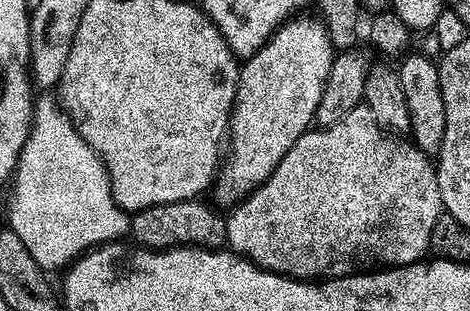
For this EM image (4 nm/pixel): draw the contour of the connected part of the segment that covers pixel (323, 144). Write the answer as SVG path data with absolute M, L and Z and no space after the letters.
M358 106L347 112L343 120L335 125L316 127L307 131L304 136L297 138L297 142L281 158L281 162L273 170L273 174L264 184L259 185L250 196L239 201L226 213L227 217L227 243L226 247L238 256L254 262L258 268L267 272L277 272L280 276L289 276L296 280L309 280L318 282L324 278L336 276L354 276L368 270L383 268L399 268L402 264L420 263L428 255L431 246L431 235L437 218L444 211L441 190L437 186L436 165L428 153L420 148L408 144L394 144L392 137L379 127L377 118L373 118L373 110L365 106Z

